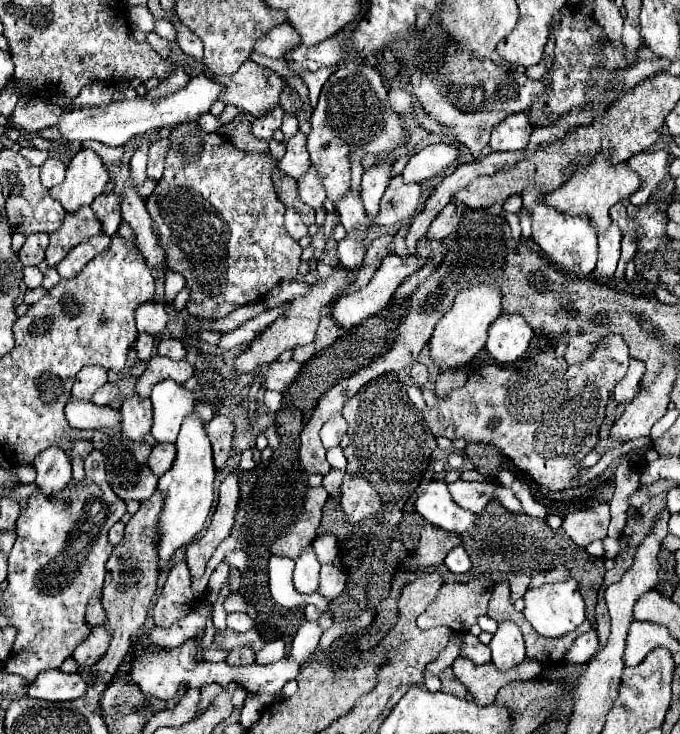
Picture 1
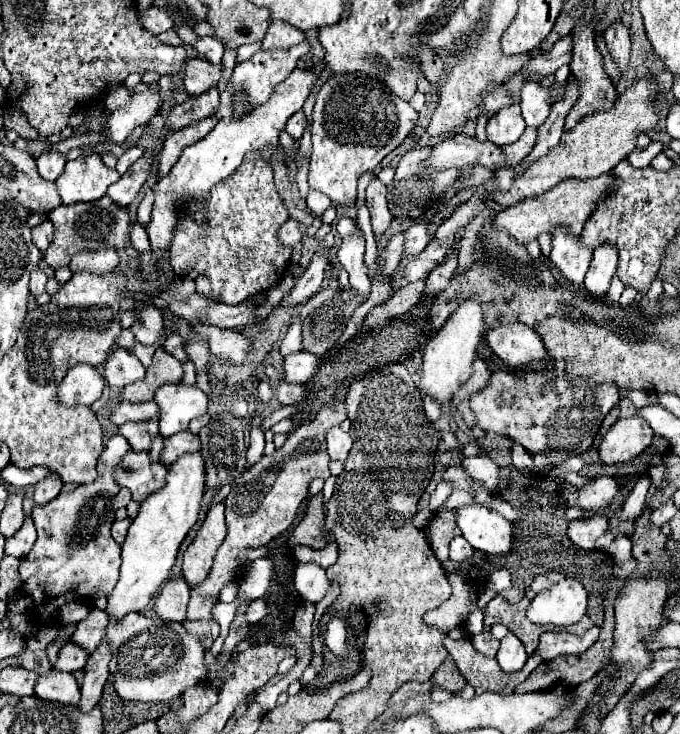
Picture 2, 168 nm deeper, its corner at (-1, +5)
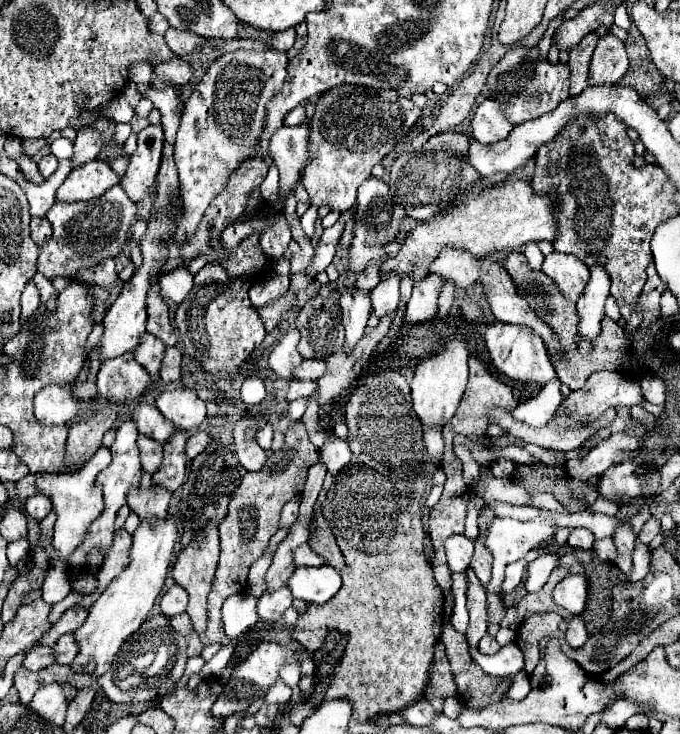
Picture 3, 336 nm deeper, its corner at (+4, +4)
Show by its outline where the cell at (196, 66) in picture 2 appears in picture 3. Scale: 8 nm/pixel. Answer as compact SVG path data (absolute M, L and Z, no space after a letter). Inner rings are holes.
M172 57L166 63L156 63L152 67L154 67L152 83L156 79L162 79L166 85L186 85L192 79L192 67L178 57Z

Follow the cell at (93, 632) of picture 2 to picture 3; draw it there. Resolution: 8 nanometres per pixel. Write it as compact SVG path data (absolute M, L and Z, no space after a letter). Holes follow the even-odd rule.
M68 633L66 637L60 637L58 643L54 645L56 651L56 661L62 665L70 665L70 661L74 661L74 657L78 655L78 643L74 641L74 635Z

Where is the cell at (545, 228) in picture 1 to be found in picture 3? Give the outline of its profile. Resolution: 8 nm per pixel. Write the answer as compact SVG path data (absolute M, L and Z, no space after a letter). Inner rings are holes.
M550 253L544 263L542 263L542 271L552 277L556 281L556 285L560 287L562 295L576 303L582 289L586 287L590 273L588 267L582 265L582 261L578 261L578 257L574 255L566 255L566 253Z

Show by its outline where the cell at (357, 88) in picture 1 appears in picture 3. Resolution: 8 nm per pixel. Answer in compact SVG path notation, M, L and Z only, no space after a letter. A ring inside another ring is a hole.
M340 85L326 91L318 99L316 113L310 121L310 157L302 173L310 203L316 207L330 205L340 213L352 209L360 183L372 177L372 167L394 149L398 139L418 121L420 113L410 99L400 97L394 89Z

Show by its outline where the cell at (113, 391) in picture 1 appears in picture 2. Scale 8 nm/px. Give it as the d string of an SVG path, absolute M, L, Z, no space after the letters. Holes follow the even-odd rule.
M125 348L113 350L103 368L103 378L109 386L127 386L145 378L145 368L135 354Z

